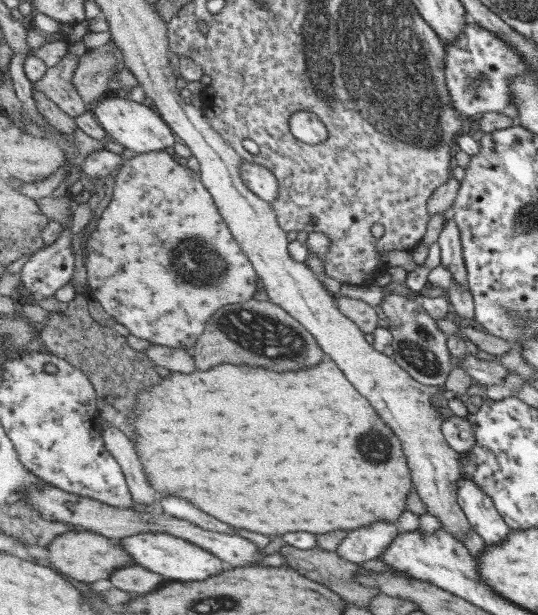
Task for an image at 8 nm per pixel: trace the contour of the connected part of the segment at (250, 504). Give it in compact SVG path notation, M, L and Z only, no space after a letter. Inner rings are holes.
M331 358L305 372L299 370L299 372L285 372L285 374L277 374L277 372L271 372L265 368L255 370L251 366L231 366L231 364L215 366L209 372L201 370L195 370L191 374L172 372L171 375L163 377L161 383L155 383L155 385L139 391L139 401L135 405L135 416L133 416L133 426L137 432L137 440L135 440L137 454L147 470L147 478L151 480L151 485L157 490L159 496L163 496L163 498L179 496L183 500L189 500L191 504L195 504L209 516L219 518L221 522L227 522L235 528L268 535L270 538L281 537L283 534L299 532L299 530L318 535L331 532L331 530L341 530L341 528L355 530L359 526L369 526L375 520L397 523L399 516L403 514L404 510L407 510L407 501L410 500L411 492L414 492L415 487L414 479L411 480L413 476L409 474L409 468L407 468L407 458L403 454L399 438L383 422L371 402L349 380Z

